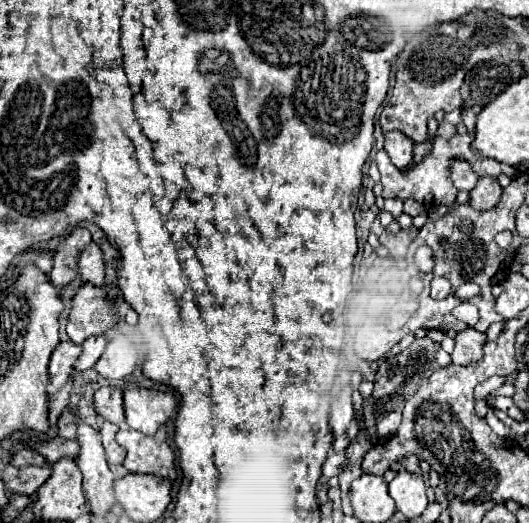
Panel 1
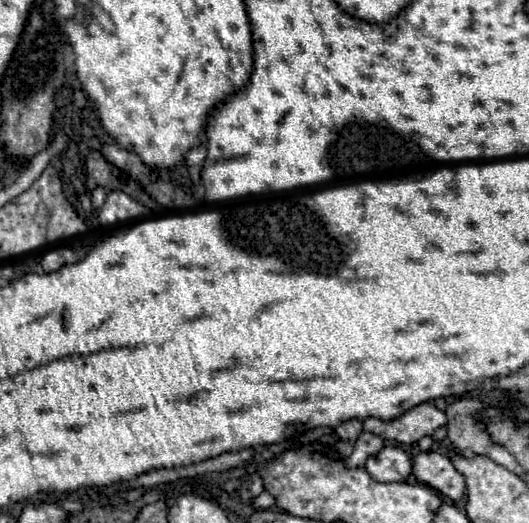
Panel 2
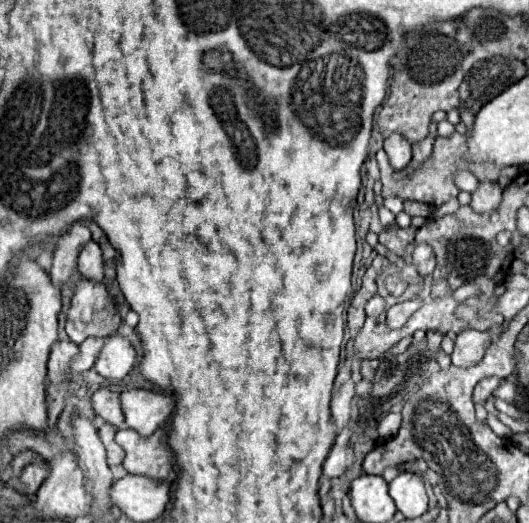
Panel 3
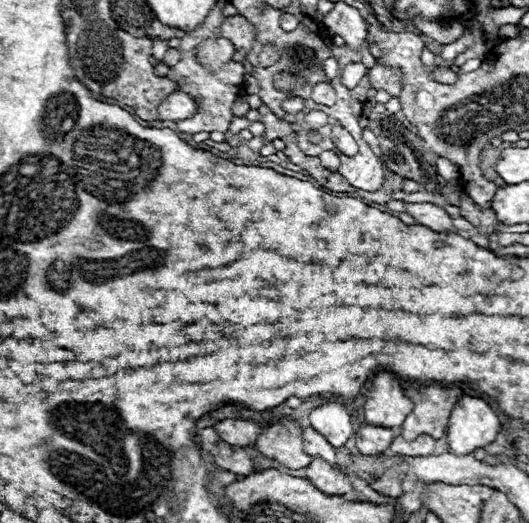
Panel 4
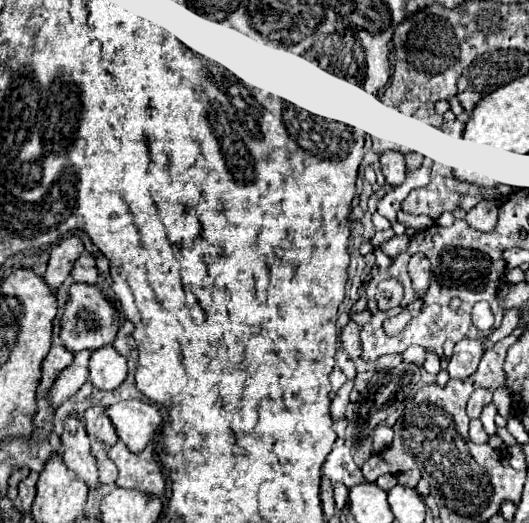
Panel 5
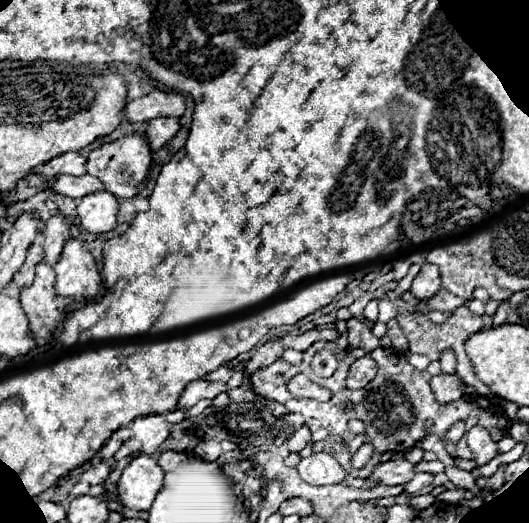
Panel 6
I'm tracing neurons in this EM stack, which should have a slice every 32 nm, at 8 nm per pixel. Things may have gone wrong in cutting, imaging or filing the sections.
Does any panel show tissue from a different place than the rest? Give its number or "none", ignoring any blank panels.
2

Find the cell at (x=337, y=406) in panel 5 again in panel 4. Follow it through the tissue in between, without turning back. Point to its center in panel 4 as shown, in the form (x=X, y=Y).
(x=438, y=219)

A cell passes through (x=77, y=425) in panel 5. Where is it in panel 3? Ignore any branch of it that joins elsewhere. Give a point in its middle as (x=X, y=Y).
(x=92, y=456)

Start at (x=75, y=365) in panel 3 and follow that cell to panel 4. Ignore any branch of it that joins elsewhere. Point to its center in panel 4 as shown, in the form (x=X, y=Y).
(x=315, y=443)

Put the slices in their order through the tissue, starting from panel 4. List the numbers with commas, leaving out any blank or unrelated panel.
4, 1, 3, 6, 5

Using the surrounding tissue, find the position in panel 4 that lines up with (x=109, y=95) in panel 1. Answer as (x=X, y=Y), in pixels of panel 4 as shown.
(x=71, y=382)

